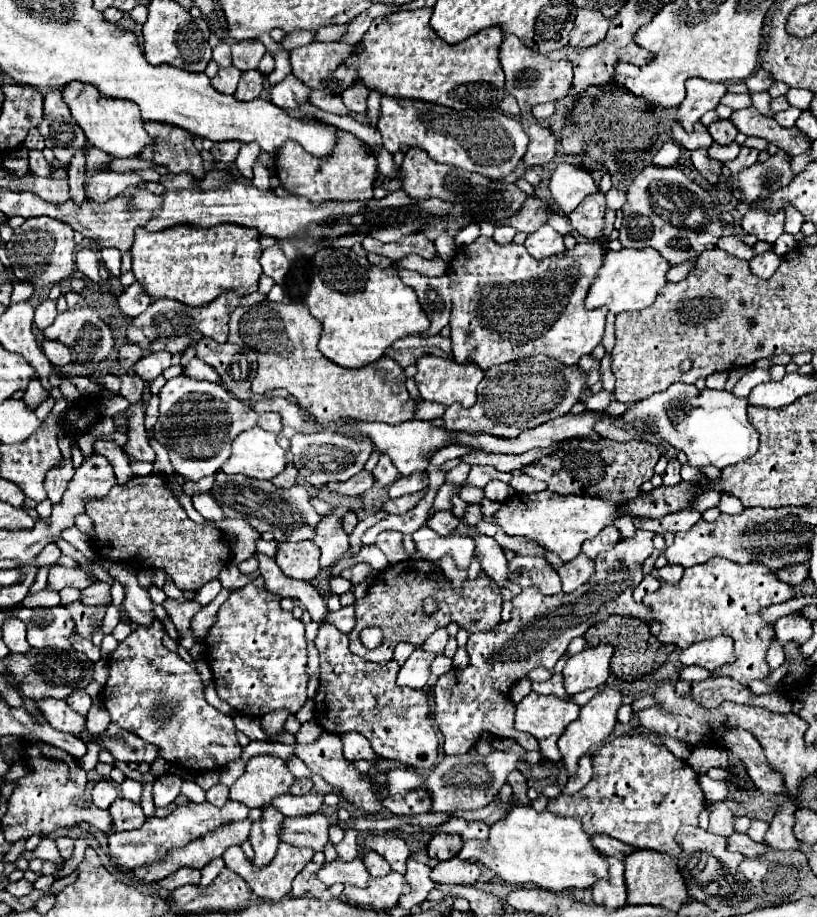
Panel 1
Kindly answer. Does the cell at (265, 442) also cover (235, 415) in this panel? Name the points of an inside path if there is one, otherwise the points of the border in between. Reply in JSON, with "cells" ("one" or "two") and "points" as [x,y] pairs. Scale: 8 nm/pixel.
{"cells":"two","points":[[221,470],[221,465],[230,457],[233,441],[243,431],[248,431],[257,426],[278,434]]}

